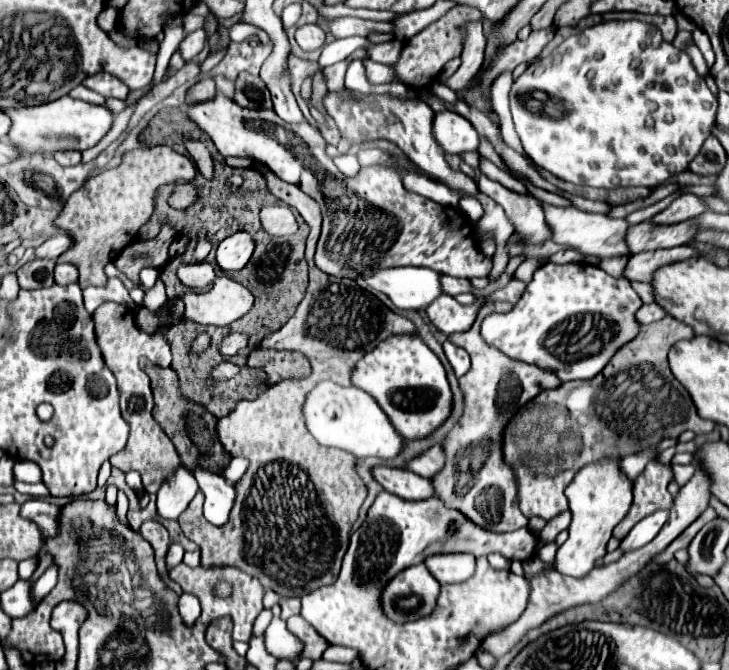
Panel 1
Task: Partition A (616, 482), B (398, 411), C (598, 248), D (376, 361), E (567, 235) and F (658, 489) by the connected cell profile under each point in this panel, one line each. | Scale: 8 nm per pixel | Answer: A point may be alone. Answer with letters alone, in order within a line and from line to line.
A
B D
C E
F

